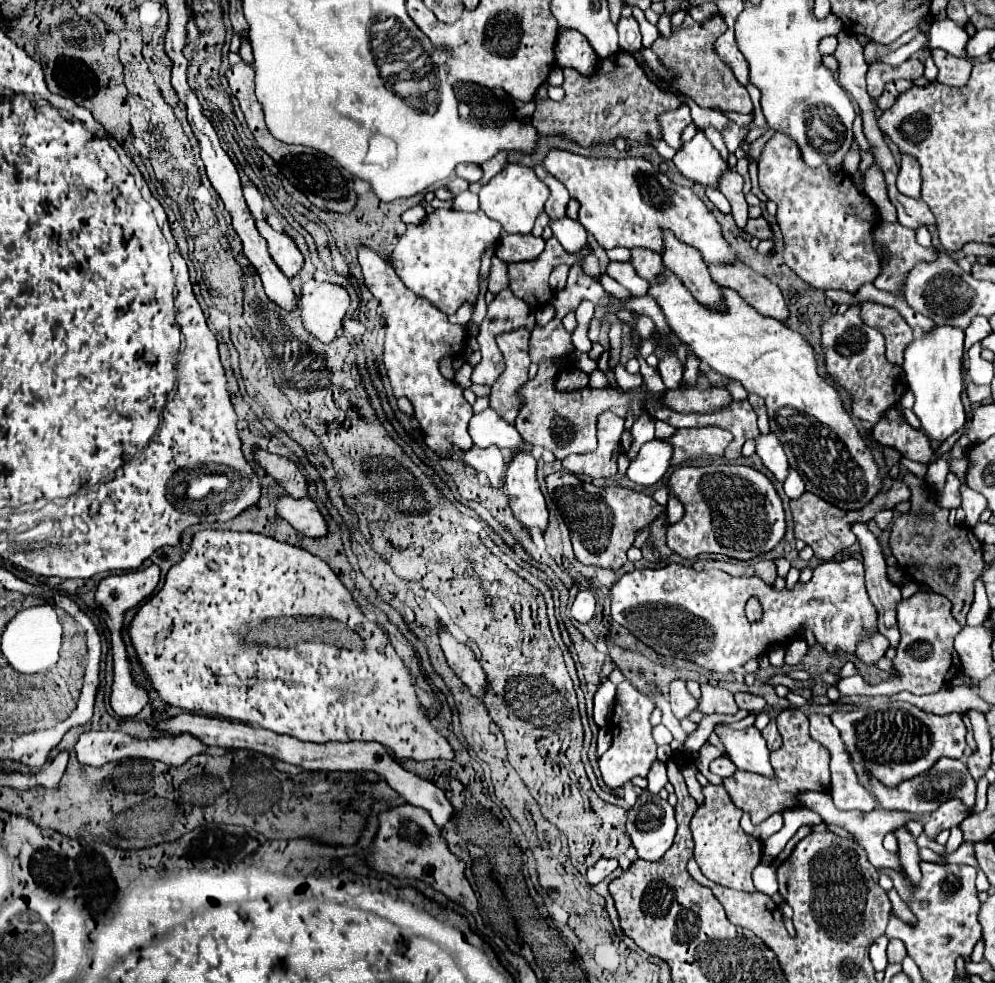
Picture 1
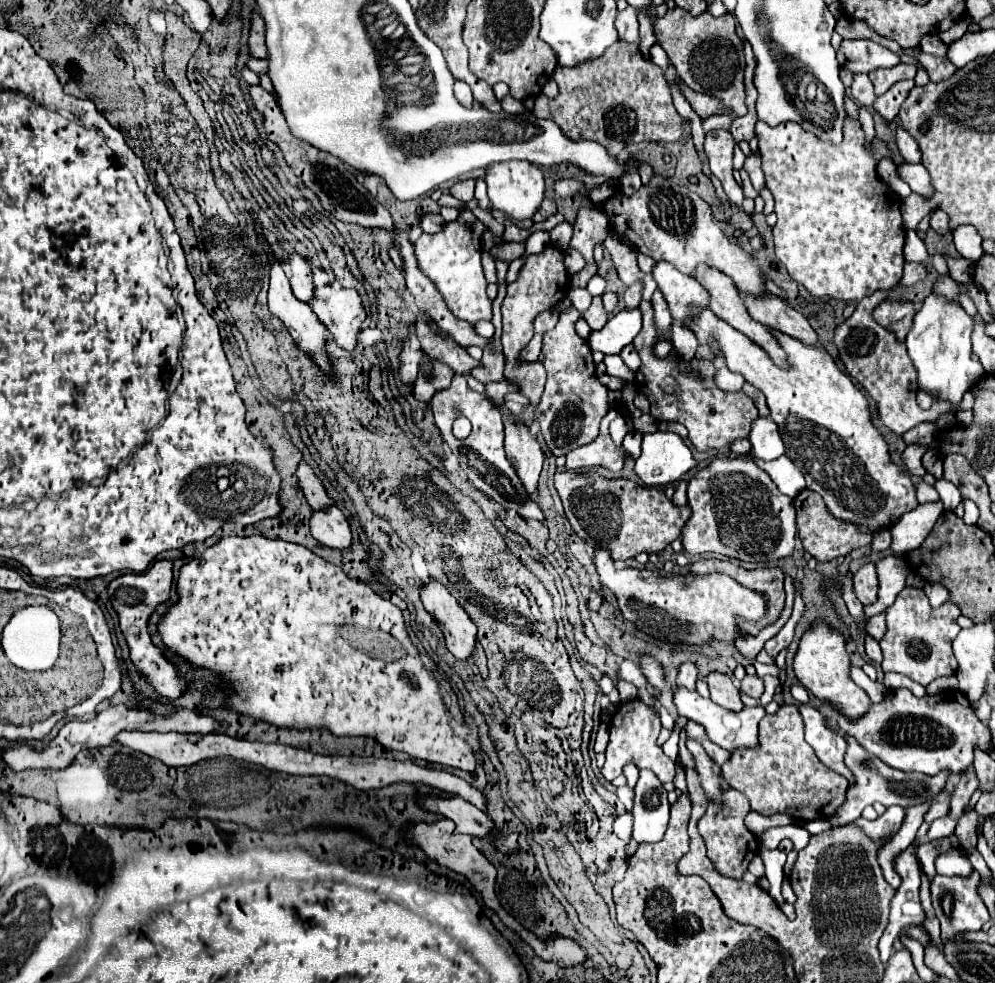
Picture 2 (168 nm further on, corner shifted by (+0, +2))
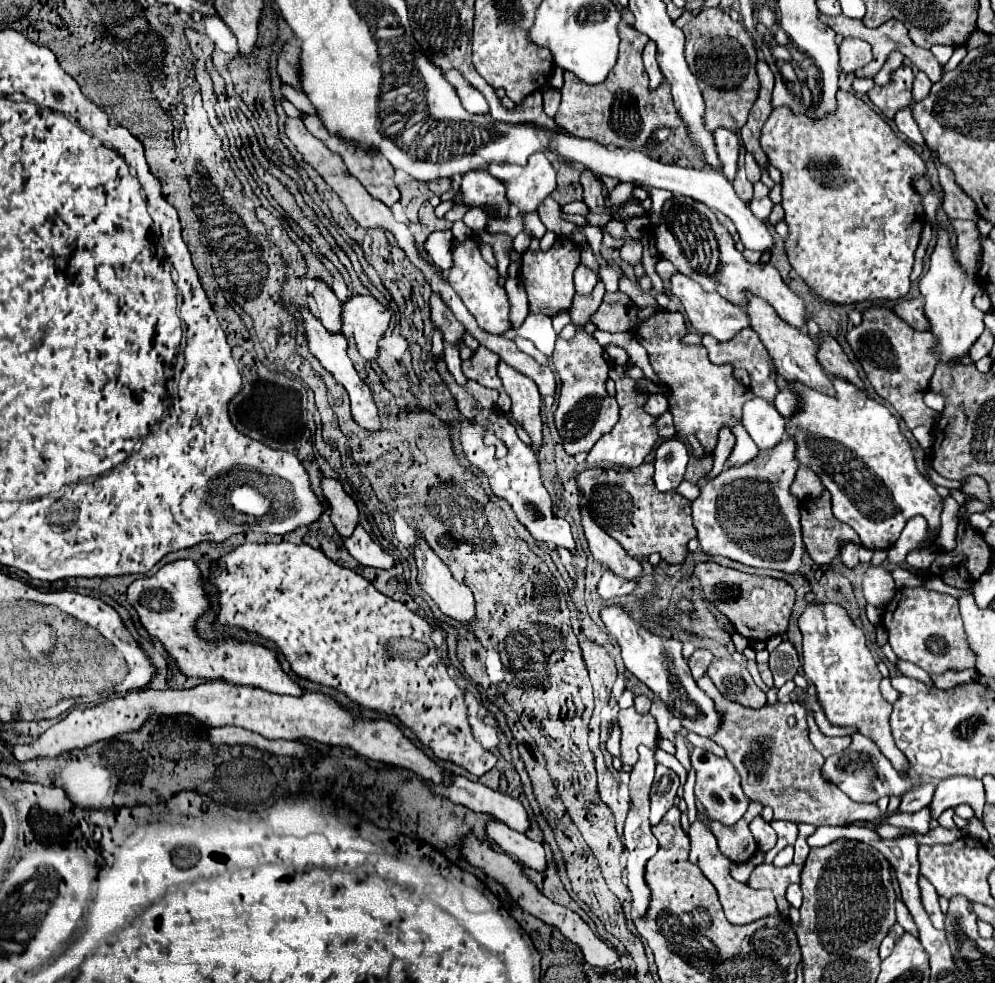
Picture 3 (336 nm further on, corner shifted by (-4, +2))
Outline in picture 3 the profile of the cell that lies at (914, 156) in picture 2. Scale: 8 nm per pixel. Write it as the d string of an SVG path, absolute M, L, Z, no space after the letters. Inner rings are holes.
M907 107L907 109L901 109L901 111L895 115L895 123L897 123L897 129L899 129L905 137L909 137L913 143L917 143L917 145L921 145L921 147L925 145L923 135L921 135L921 131L919 131L919 127L917 127L917 123L915 123L909 107Z

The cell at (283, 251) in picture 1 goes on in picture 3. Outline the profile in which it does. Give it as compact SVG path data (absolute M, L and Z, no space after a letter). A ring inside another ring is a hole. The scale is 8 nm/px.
M313 279L315 289L311 291L311 297L317 305L317 317L329 331L341 331L341 303L335 297L335 293L323 283L323 279Z

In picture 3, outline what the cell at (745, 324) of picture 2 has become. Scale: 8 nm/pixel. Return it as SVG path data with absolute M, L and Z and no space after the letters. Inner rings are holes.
M747 295L747 303L743 305L743 311L747 313L747 317L751 317L751 329L759 335L761 343L765 345L765 349L769 351L769 357L773 359L773 365L777 369L777 373L783 377L783 379L789 379L789 381L799 381L819 393L825 393L825 395L833 395L833 385L831 385L831 379L827 377L827 373L823 371L823 367L817 363L815 359L815 351L817 351L817 345L815 341L791 327L789 323L785 323L783 319L779 319L779 315L765 303L765 299L759 299L755 295Z

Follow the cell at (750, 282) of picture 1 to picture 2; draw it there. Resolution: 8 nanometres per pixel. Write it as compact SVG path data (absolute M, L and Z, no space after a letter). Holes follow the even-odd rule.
M743 295L743 299L747 303L749 315L755 321L759 321L775 331L781 331L781 333L785 333L785 335L789 335L809 347L817 347L815 329L809 325L809 321L799 311L789 307L783 299L779 299L775 295L767 295L763 299Z

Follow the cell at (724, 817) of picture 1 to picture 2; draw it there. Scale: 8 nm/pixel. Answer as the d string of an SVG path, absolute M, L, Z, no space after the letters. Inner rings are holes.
M727 789L727 795L723 795L723 807L715 807L715 803L711 803L707 807L707 813L697 823L699 833L703 835L705 845L707 845L707 857L711 857L711 861L717 865L717 869L727 877L741 879L743 873L747 871L749 861L759 853L757 837L751 835L751 831L747 831L747 827L743 823L745 815L749 811L751 811L751 807L749 807L749 801L743 797L743 793L739 793L735 789Z

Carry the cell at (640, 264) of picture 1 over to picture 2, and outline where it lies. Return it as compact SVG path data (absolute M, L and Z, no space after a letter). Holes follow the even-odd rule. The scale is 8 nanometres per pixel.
M657 263L653 267L653 279L663 291L675 321L685 323L689 313L695 315L699 309L709 309L707 289L699 281L675 271L669 263Z

